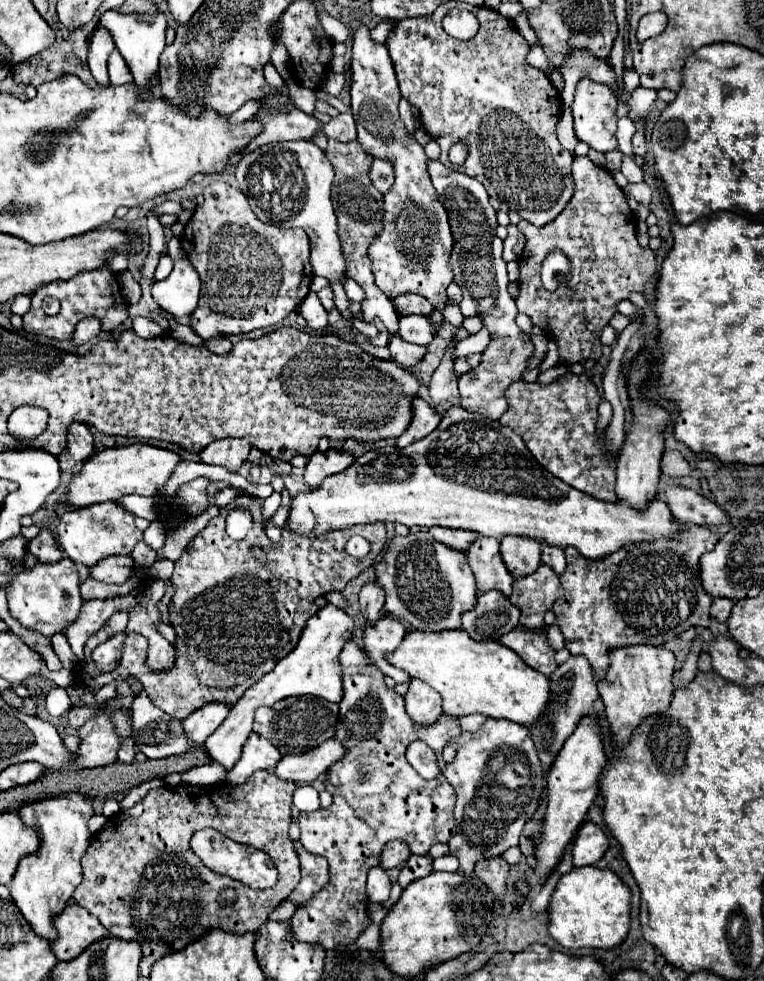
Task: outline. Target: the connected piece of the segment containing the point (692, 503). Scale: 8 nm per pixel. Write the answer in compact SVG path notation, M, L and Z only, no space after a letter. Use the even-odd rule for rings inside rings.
M670 486L664 492L664 498L674 518L680 522L690 522L698 526L724 526L730 522L730 516L726 516L720 506L690 488Z

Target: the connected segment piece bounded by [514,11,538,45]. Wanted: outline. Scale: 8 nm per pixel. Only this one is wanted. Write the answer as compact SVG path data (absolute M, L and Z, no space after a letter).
M523 11L515 19L514 24L520 34L527 40L530 45L538 43L538 38L535 31L531 28L528 19L527 13Z

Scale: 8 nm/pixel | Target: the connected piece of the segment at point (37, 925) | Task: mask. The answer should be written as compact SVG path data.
M68 794L62 798L32 802L30 806L24 806L18 814L26 826L34 826L40 832L42 846L36 854L20 860L18 870L8 888L22 916L32 926L34 934L52 942L54 938L58 938L52 920L68 906L76 886L82 882L80 858L92 840L88 820L94 810L90 806L90 800L82 798L82 794Z

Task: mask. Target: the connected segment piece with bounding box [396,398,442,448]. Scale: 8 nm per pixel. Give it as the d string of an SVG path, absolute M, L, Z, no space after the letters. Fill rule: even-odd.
M414 398L414 418L410 420L410 426L406 428L406 432L396 438L396 446L406 448L412 442L422 440L440 424L440 418L442 416L432 406L428 406L422 398Z

